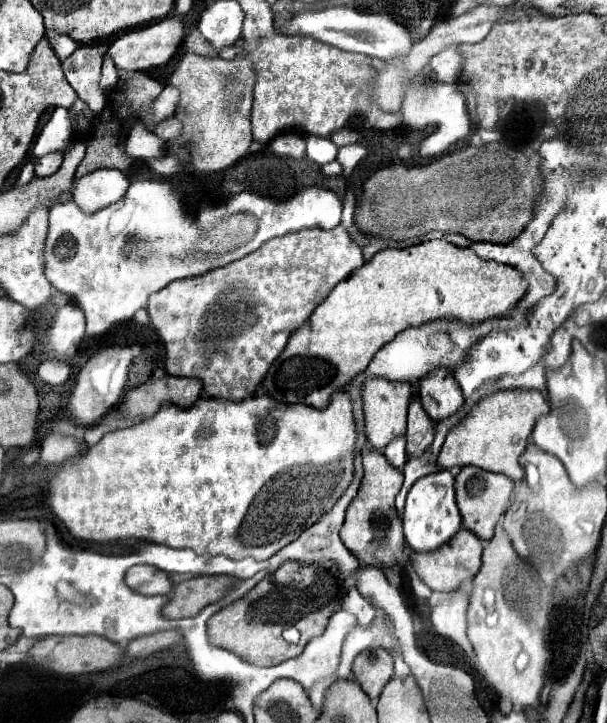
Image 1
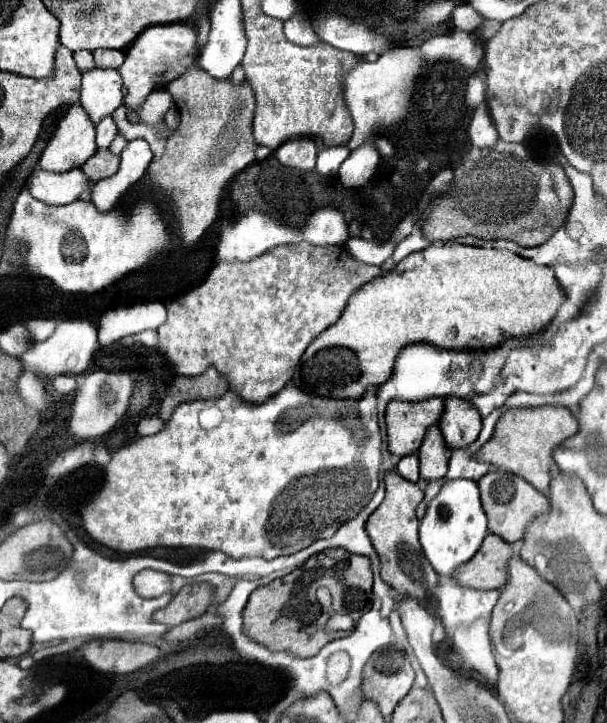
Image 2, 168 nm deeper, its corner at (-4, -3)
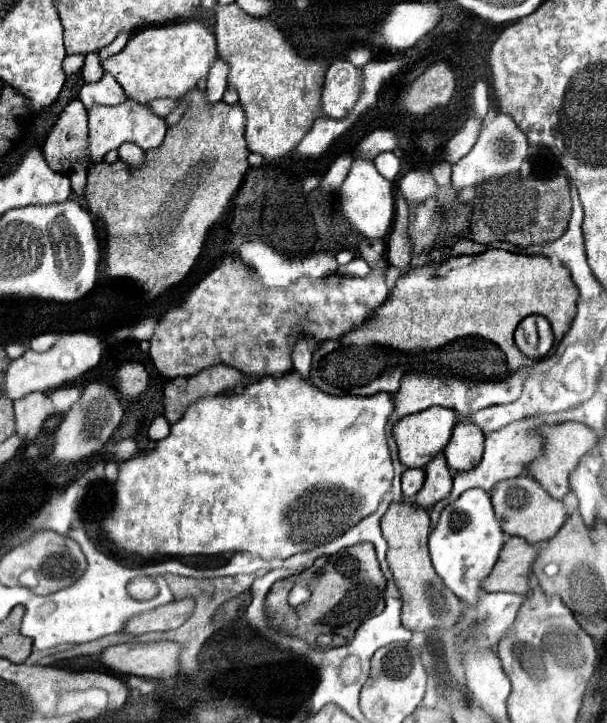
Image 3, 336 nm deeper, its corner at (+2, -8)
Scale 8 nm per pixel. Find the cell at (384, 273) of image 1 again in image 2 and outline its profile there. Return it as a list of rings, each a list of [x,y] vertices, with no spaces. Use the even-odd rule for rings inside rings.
[[[452,244],[452,246],[428,246],[426,250],[414,252],[408,258],[404,258],[392,272],[376,278],[374,282],[362,286],[356,294],[350,296],[348,306],[344,310],[344,314],[340,316],[340,320],[330,326],[328,330],[324,330],[304,352],[302,356],[302,366],[300,366],[300,374],[298,374],[298,382],[308,382],[310,372],[312,372],[312,364],[314,364],[314,386],[300,386],[302,390],[310,392],[314,390],[314,394],[318,396],[330,396],[330,398],[360,398],[370,386],[380,386],[382,382],[386,382],[392,376],[394,370],[394,360],[398,356],[398,352],[408,346],[408,344],[432,344],[432,346],[440,346],[446,350],[474,350],[474,352],[486,352],[492,348],[498,348],[506,340],[510,338],[528,338],[536,332],[540,332],[542,328],[546,328],[552,318],[556,316],[556,310],[560,308],[560,304],[566,300],[562,286],[558,284],[558,280],[554,278],[554,270],[550,270],[550,266],[538,266],[536,262],[530,262],[510,250],[496,250],[496,248],[474,248],[474,246],[462,246],[462,244]]]

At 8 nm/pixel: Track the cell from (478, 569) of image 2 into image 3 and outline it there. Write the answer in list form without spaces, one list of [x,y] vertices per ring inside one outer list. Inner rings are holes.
[[[508,537],[502,545],[500,557],[492,573],[482,581],[484,591],[508,591],[508,593],[528,593],[528,573],[536,559],[536,545],[526,543],[520,537]]]

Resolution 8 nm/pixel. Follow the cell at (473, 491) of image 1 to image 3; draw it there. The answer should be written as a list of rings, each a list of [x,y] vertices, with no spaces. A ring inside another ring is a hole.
[[[520,475],[520,477],[496,483],[496,487],[490,493],[490,499],[492,499],[494,513],[502,523],[504,533],[518,535],[528,543],[540,543],[540,541],[554,537],[568,517],[568,511],[564,509],[564,505],[548,497],[546,491],[542,491],[542,487],[528,475],[526,477]]]

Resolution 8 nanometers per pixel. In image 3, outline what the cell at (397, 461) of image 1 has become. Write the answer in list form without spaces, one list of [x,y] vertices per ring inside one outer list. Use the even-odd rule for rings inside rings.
[[[406,469],[402,473],[402,495],[404,497],[414,497],[418,489],[424,483],[424,471],[422,469]]]

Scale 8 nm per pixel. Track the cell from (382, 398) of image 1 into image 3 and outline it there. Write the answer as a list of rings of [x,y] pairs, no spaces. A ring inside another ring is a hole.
[[[428,407],[428,411],[420,411],[416,415],[406,415],[404,419],[400,419],[392,427],[400,463],[404,467],[424,467],[432,459],[432,455],[440,453],[446,447],[456,421],[456,413],[448,407]]]

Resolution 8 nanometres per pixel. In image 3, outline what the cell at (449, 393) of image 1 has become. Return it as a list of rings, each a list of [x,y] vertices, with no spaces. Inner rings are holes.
[[[458,421],[448,447],[444,449],[444,457],[452,471],[472,469],[484,451],[484,433],[472,421]]]

